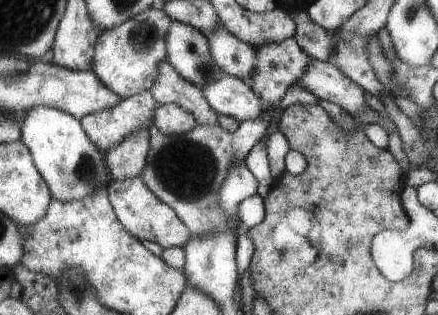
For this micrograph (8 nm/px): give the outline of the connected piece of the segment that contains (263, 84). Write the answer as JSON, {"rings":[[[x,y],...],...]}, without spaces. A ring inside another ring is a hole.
{"rings":[[[295,37],[284,39],[278,44],[262,45],[257,49],[257,65],[255,73],[247,83],[260,98],[275,105],[284,96],[284,93],[290,88],[292,83],[296,83],[304,74],[307,65],[311,61],[309,57],[297,44]]]}

